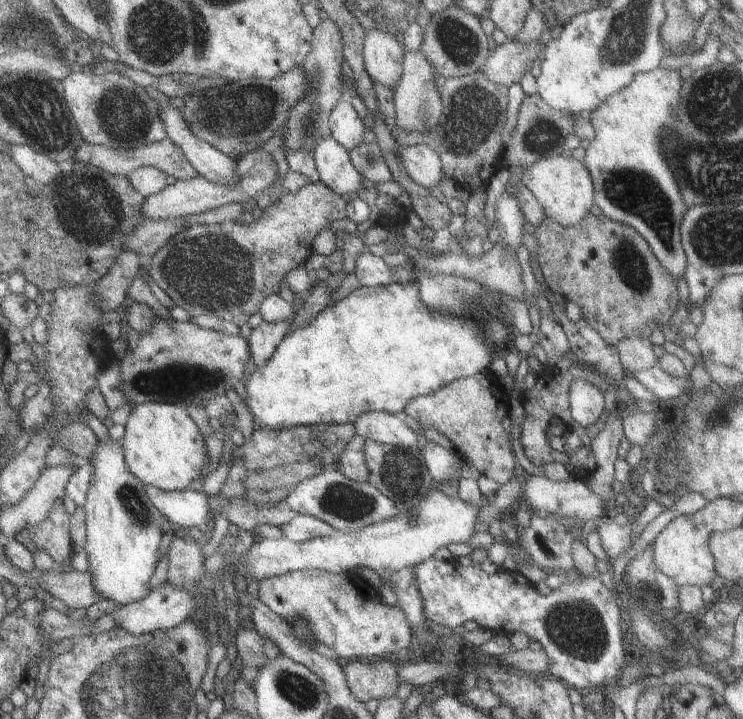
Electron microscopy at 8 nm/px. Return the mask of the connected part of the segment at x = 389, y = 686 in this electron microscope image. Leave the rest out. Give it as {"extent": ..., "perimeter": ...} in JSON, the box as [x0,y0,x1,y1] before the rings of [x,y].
{"extent":[342,658,398,703],"perimeter":[[[391,658],[354,660],[342,663],[350,692],[366,703],[372,698],[394,696],[398,682],[398,665]]]}

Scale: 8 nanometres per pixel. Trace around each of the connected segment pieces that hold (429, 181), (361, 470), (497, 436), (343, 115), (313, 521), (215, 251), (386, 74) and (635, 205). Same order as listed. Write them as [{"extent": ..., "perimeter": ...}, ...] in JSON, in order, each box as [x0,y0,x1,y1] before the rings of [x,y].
[{"extent":[398,143,443,188],"perimeter":[[[415,143],[398,146],[398,156],[408,178],[424,188],[439,187],[443,179],[442,162],[439,154],[430,145]]]},{"extent":[335,434,368,482],"perimeter":[[[355,434],[346,443],[335,469],[356,482],[367,482],[368,465],[364,458],[365,440]]]},{"extent":[403,370,519,484],"perimeter":[[[486,370],[476,376],[459,378],[445,384],[432,394],[420,395],[412,398],[403,408],[405,415],[412,416],[415,421],[434,428],[438,433],[444,434],[455,446],[457,454],[466,462],[472,462],[480,473],[498,482],[506,484],[508,480],[517,476],[519,471],[517,458],[512,451],[511,436],[502,426],[502,414],[500,410],[501,387],[497,385],[494,376]]]},{"extent":[328,98,366,151],"perimeter":[[[349,98],[334,104],[328,116],[328,124],[332,138],[347,151],[363,143],[366,127]]]},{"extent":[278,514,336,542],"perimeter":[[[297,514],[296,518],[292,518],[290,522],[278,526],[278,530],[280,530],[282,537],[300,542],[318,538],[318,536],[328,536],[328,534],[336,532],[336,528],[332,528],[330,524],[326,524],[318,518],[302,516],[302,514]]]},{"extent":[149,181,392,327],"perimeter":[[[322,181],[308,182],[298,192],[284,192],[276,202],[272,202],[262,216],[253,222],[238,224],[234,221],[216,222],[216,224],[192,224],[174,234],[164,246],[158,249],[149,260],[149,275],[154,282],[168,294],[176,305],[182,307],[190,316],[212,314],[220,319],[232,321],[239,327],[248,322],[251,314],[260,312],[260,305],[270,294],[279,292],[279,285],[291,270],[298,268],[310,255],[312,240],[323,228],[330,227],[334,220],[346,218],[347,203],[355,197],[364,199],[370,211],[368,220],[356,224],[357,234],[363,234],[384,216],[386,206],[392,206],[392,197],[374,189],[358,190],[358,194],[340,196],[332,192]]]},{"extent":[362,30,406,90],"perimeter":[[[365,30],[362,50],[366,72],[373,82],[388,90],[398,88],[406,50],[395,35],[382,30]]]},{"extent":[582,64,687,278],"perimeter":[[[661,64],[644,75],[636,75],[632,84],[609,96],[594,111],[584,114],[592,124],[595,136],[590,140],[582,161],[592,176],[595,204],[602,211],[602,215],[615,220],[618,224],[626,224],[634,228],[648,242],[662,268],[675,278],[685,278],[687,260],[681,242],[680,225],[687,208],[680,198],[680,190],[674,180],[674,174],[668,162],[664,160],[664,154],[660,148],[660,134],[664,126],[672,128],[678,122],[676,108],[680,102],[682,81],[678,69],[670,70]]]}]

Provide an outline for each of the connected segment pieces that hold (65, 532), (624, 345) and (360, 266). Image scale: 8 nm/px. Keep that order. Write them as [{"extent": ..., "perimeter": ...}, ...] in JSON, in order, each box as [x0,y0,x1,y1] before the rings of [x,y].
[{"extent":[15,498,74,562],"perimeter":[[[63,498],[56,500],[48,516],[38,526],[16,532],[15,539],[32,553],[44,550],[53,562],[65,562],[70,558],[74,544],[70,538],[71,515],[63,504]]]},{"extent":[615,336,657,374],"perimeter":[[[635,336],[622,338],[618,344],[615,344],[619,360],[627,374],[634,374],[638,370],[648,370],[657,365],[657,357],[654,355],[652,345],[650,338]]]},{"extent":[352,249,394,287],"perimeter":[[[366,249],[357,256],[352,277],[366,287],[394,283],[394,274],[382,256],[374,255]]]}]

